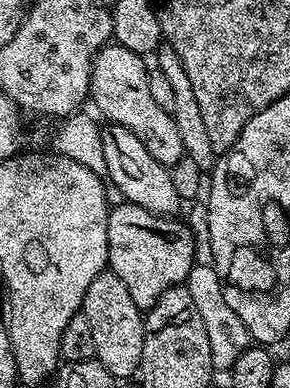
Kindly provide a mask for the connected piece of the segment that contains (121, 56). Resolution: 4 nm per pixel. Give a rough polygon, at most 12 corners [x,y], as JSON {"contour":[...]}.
{"contour":[[107,45],[93,59],[89,99],[131,129],[155,161],[186,158],[172,114],[155,105],[149,67]]}

